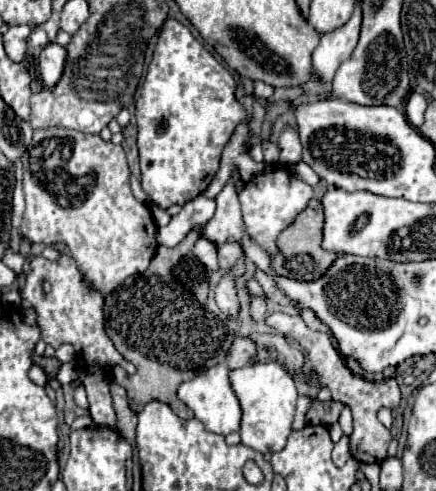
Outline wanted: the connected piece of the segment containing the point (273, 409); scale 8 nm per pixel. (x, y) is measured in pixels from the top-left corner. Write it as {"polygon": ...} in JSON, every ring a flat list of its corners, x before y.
{"polygon":[[269,361,269,363,255,363,241,369,231,369,229,381,243,411,241,431,239,431,241,443,259,453,281,451,291,433,291,421,295,415,297,387,293,377,279,361]]}

